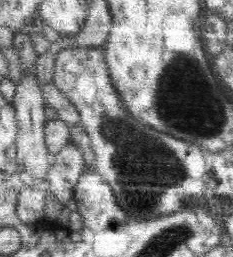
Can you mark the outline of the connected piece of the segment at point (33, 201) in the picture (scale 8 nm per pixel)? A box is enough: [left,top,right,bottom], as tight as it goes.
[16,180,48,225]

